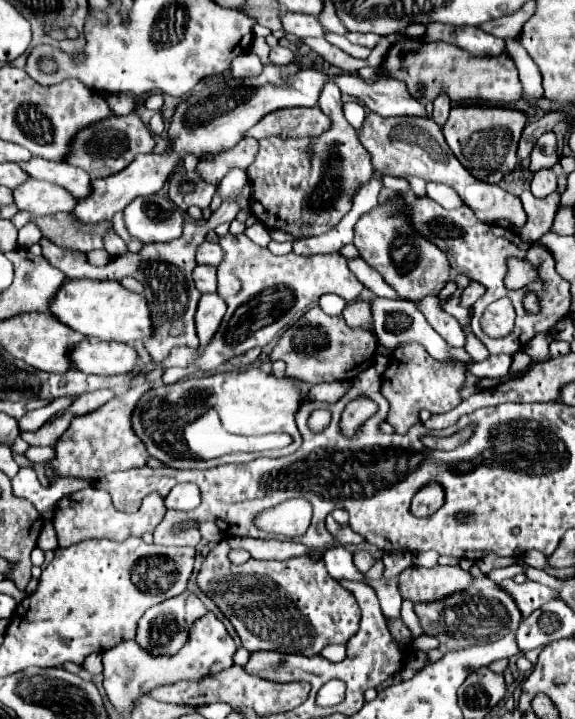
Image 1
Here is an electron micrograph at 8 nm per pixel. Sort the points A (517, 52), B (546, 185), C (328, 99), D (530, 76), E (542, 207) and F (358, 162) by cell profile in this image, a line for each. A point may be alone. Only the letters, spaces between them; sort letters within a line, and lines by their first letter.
A D
B
C F
E

